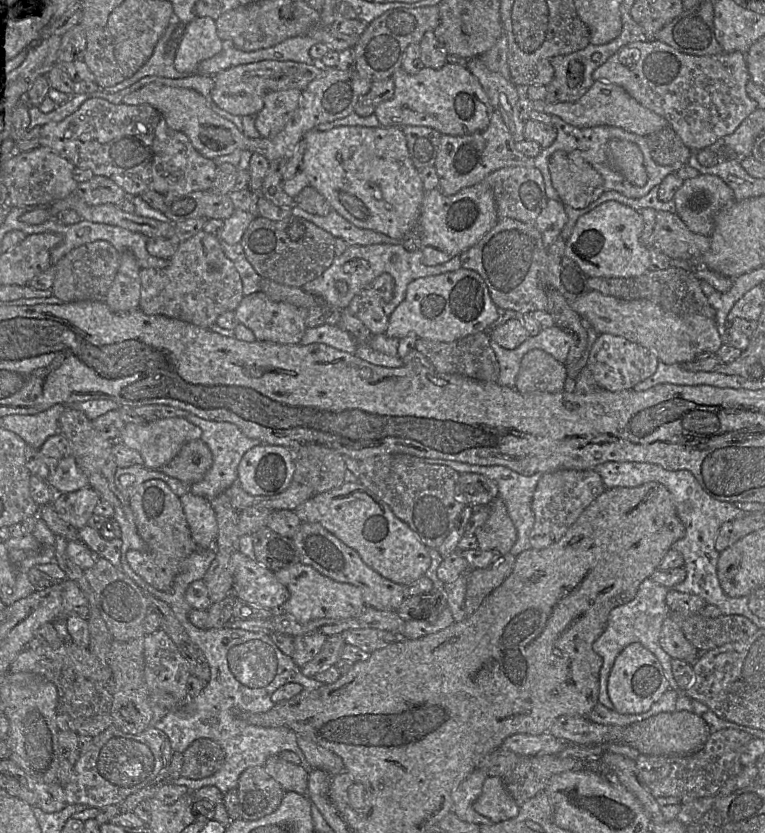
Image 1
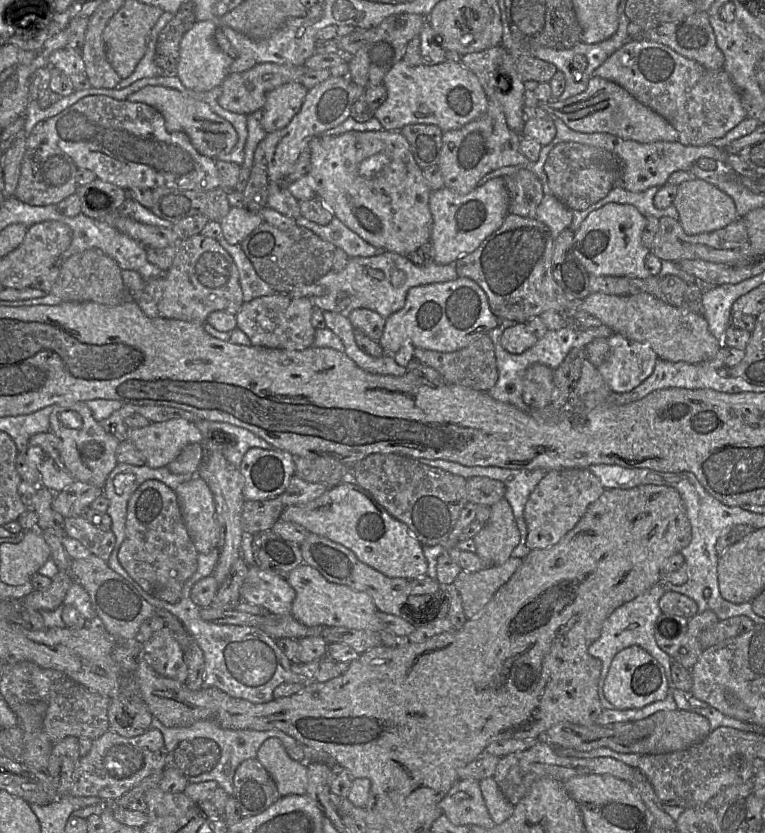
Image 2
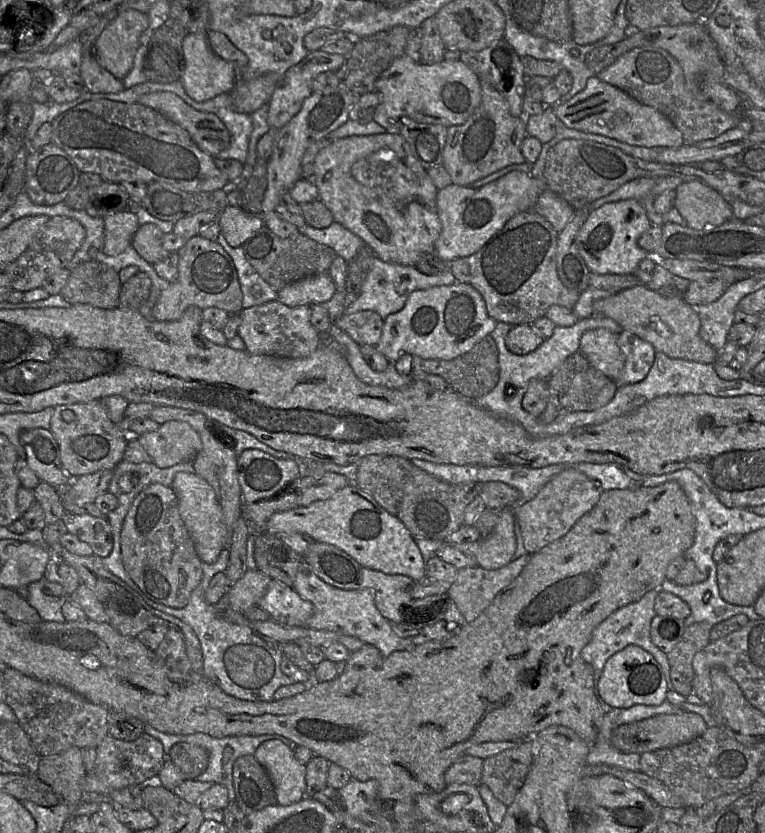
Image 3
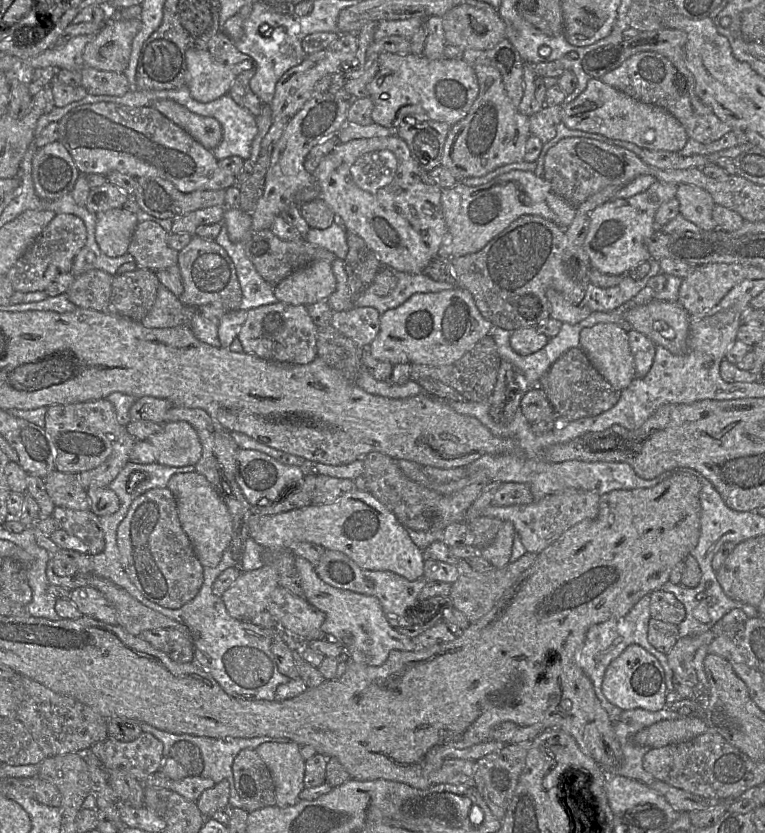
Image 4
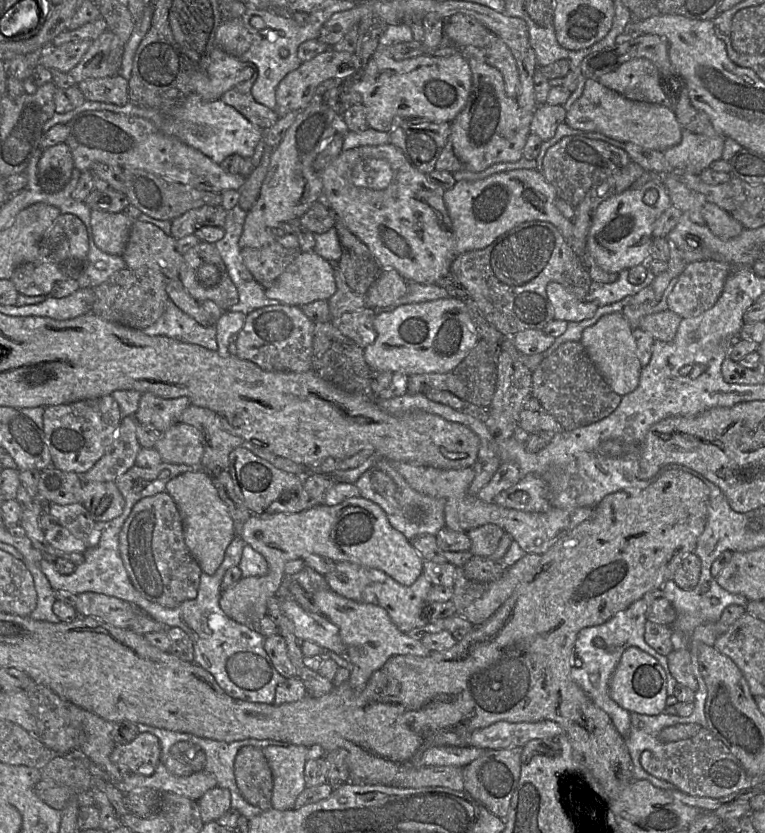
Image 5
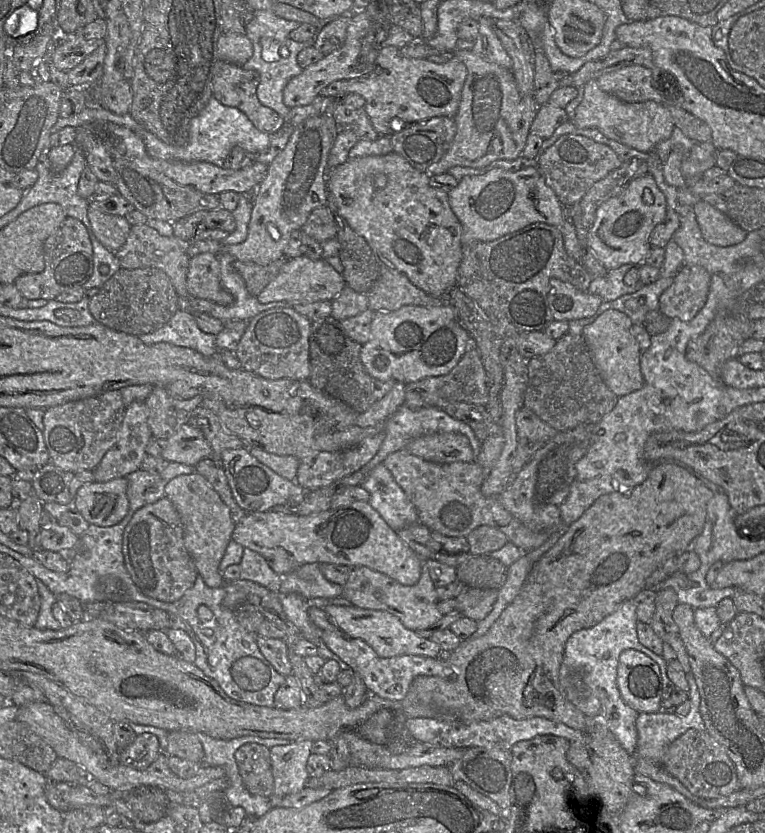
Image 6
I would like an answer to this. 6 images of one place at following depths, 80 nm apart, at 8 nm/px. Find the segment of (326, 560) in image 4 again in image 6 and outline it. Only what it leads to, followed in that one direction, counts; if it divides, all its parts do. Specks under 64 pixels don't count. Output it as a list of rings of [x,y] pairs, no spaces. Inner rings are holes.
[[[423,561],[419,581],[413,586],[405,586],[381,572],[360,566],[352,568],[348,580],[342,586],[342,597],[353,606],[363,609],[382,610],[396,616],[409,630],[426,629],[442,618],[437,608],[439,602],[436,588]]]

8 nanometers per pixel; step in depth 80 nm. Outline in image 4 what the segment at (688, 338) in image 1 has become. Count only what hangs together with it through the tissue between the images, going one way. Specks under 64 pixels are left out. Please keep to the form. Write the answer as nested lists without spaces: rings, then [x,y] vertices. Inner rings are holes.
[[[654,299],[647,304],[626,310],[624,318],[631,329],[645,335],[655,346],[662,346],[674,355],[686,353],[691,317],[679,303]]]

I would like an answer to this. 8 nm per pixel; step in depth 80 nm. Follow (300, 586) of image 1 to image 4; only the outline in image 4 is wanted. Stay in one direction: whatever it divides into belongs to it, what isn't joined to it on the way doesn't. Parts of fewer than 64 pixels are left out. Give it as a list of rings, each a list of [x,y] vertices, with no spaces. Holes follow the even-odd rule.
[[[295,557],[303,597],[325,615],[321,631],[326,638],[334,639],[348,654],[349,659],[369,666],[381,666],[391,651],[414,651],[411,638],[392,627],[384,616],[380,602],[373,596],[342,590],[324,583],[314,566],[302,557]]]

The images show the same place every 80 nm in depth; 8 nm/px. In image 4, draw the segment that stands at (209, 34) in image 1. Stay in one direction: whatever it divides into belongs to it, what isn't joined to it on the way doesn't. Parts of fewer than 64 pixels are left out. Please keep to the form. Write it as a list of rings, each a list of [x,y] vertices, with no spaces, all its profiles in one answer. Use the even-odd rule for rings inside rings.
[[[190,48],[185,53],[186,86],[191,97],[209,103],[228,94],[235,78],[254,66],[252,59],[236,65],[217,63],[208,49]]]

